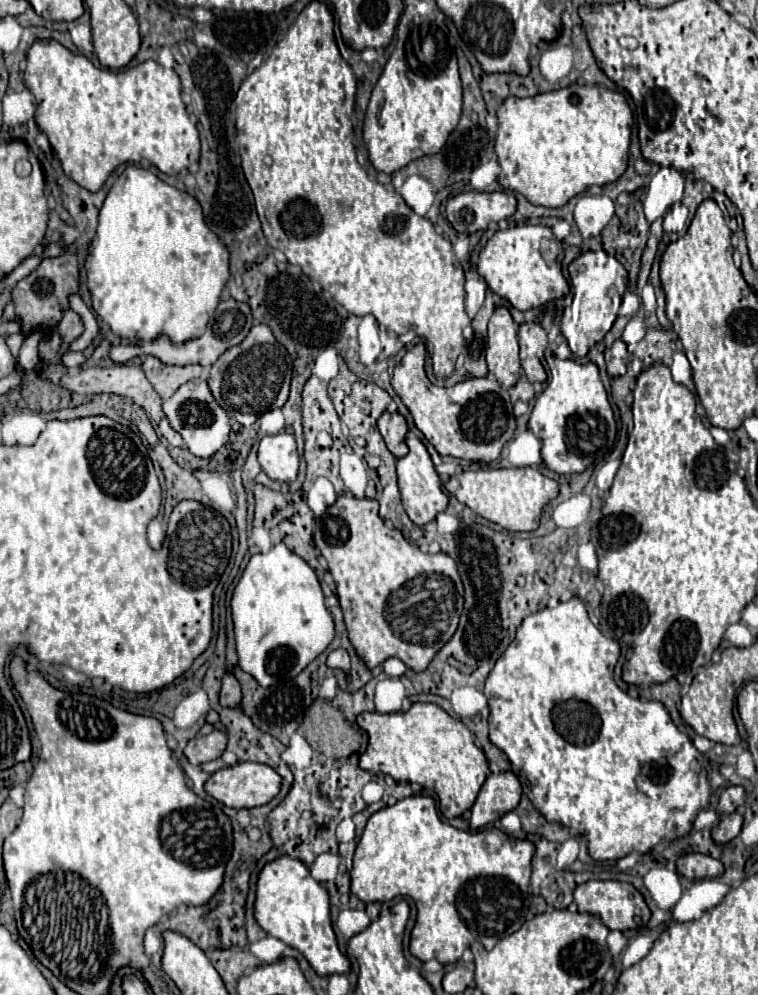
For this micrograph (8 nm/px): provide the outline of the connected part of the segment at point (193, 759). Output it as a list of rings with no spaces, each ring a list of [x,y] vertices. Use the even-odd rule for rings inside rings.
[[[214,729],[210,735],[200,735],[200,737],[190,739],[184,749],[184,755],[188,757],[192,765],[202,765],[206,761],[218,759],[224,753],[226,743],[228,743],[226,733]]]

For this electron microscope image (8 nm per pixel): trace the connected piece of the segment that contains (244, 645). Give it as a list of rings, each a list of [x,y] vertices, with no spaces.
[[[284,543],[274,545],[268,553],[252,555],[240,583],[234,589],[230,605],[240,667],[252,677],[256,677],[256,681],[260,681],[260,685],[264,687],[270,687],[286,677],[296,677],[334,639],[334,621],[324,605],[324,593],[314,569],[294,551],[290,551]]]

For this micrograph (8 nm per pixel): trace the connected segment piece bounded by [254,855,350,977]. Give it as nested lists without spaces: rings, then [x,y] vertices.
[[[282,855],[262,869],[256,885],[254,909],[258,925],[268,935],[300,951],[320,977],[330,977],[334,973],[346,975],[350,971],[350,961],[340,953],[332,931],[328,891],[310,875],[310,869],[300,859]]]

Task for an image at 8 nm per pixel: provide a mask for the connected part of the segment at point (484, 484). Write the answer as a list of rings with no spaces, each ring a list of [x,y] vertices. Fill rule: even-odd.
[[[510,467],[510,469],[488,469],[488,471],[464,471],[454,475],[446,483],[448,493],[452,493],[460,503],[468,505],[480,517],[498,523],[506,531],[534,531],[538,529],[544,505],[558,497],[558,483],[544,477],[532,467]]]

